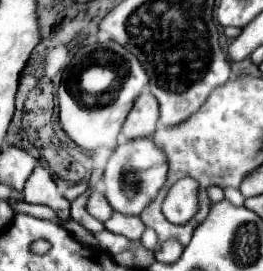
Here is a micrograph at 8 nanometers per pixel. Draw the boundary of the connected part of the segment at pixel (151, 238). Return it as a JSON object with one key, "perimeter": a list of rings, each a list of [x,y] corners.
{"perimeter":[[[151,228],[145,229],[141,238],[141,242],[144,247],[151,251],[153,254],[155,254],[160,249],[157,234]]]}

